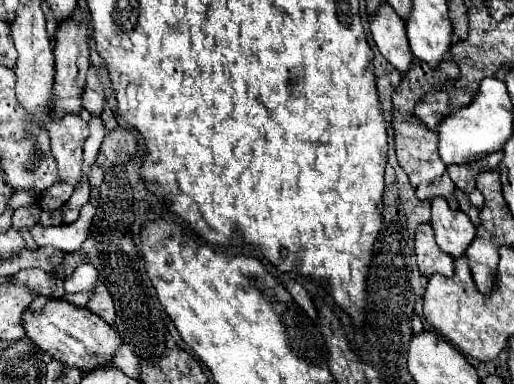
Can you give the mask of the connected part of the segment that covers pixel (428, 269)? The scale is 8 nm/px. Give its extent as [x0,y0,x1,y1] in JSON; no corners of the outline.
[415,224,455,276]

